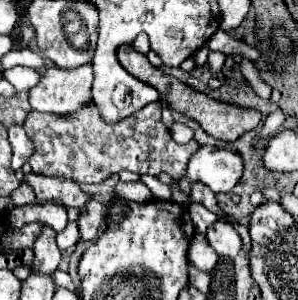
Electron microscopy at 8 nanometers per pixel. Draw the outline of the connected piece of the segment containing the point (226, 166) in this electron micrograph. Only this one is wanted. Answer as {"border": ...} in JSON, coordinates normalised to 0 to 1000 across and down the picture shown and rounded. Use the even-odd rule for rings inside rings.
{"border":[[[671,487],[597,600],[597,627],[611,647],[638,660],[638,633],[651,607],[678,607],[711,640],[779,640],[812,587],[812,527],[805,513],[779,513],[758,493]]]}

